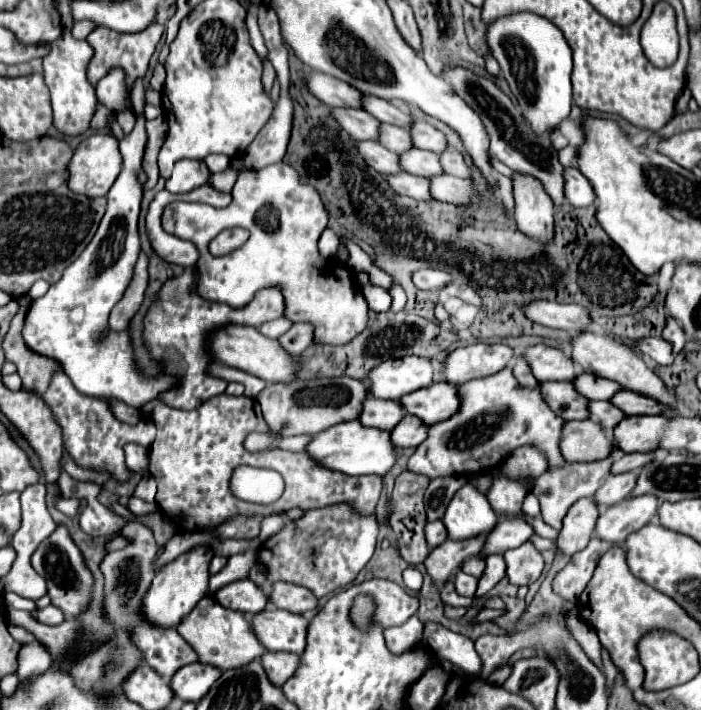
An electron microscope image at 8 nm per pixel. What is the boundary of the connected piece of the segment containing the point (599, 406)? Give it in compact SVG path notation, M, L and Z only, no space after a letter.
M589 402L587 410L591 414L591 418L595 418L605 432L613 430L613 426L617 426L617 422L621 422L623 414L621 410L617 410L615 406L609 406L609 402Z

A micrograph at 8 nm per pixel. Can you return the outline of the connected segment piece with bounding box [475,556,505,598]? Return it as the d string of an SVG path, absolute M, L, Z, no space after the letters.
M501 556L497 560L489 560L487 558L487 568L485 568L485 574L479 578L479 586L477 586L475 598L485 596L503 576L505 576L505 560Z

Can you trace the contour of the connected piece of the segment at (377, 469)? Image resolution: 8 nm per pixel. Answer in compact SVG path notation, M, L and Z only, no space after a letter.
M357 420L343 422L315 434L311 442L305 446L305 452L317 466L347 476L361 476L361 474L383 476L395 464L395 448L389 442L389 432L381 432L377 428L365 428L357 424Z

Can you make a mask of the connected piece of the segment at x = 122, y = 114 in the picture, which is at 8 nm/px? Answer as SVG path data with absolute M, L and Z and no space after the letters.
M131 108L119 110L117 112L117 120L119 120L119 124L121 124L121 128L123 128L125 134L129 134L133 130L133 126L135 126L135 116L133 116L133 110Z

